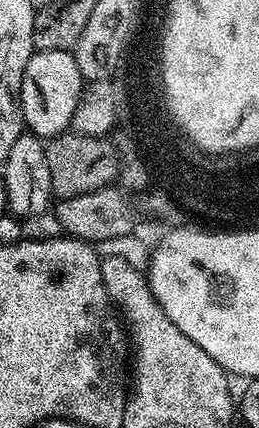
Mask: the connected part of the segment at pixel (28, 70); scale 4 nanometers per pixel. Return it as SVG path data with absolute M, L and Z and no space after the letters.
M69 49L60 51L35 51L32 59L28 59L28 67L24 67L24 79L20 87L20 103L25 128L35 137L49 139L58 137L71 128L72 115L76 113L76 103L80 101L84 78L80 75L80 67L76 67L76 59Z

